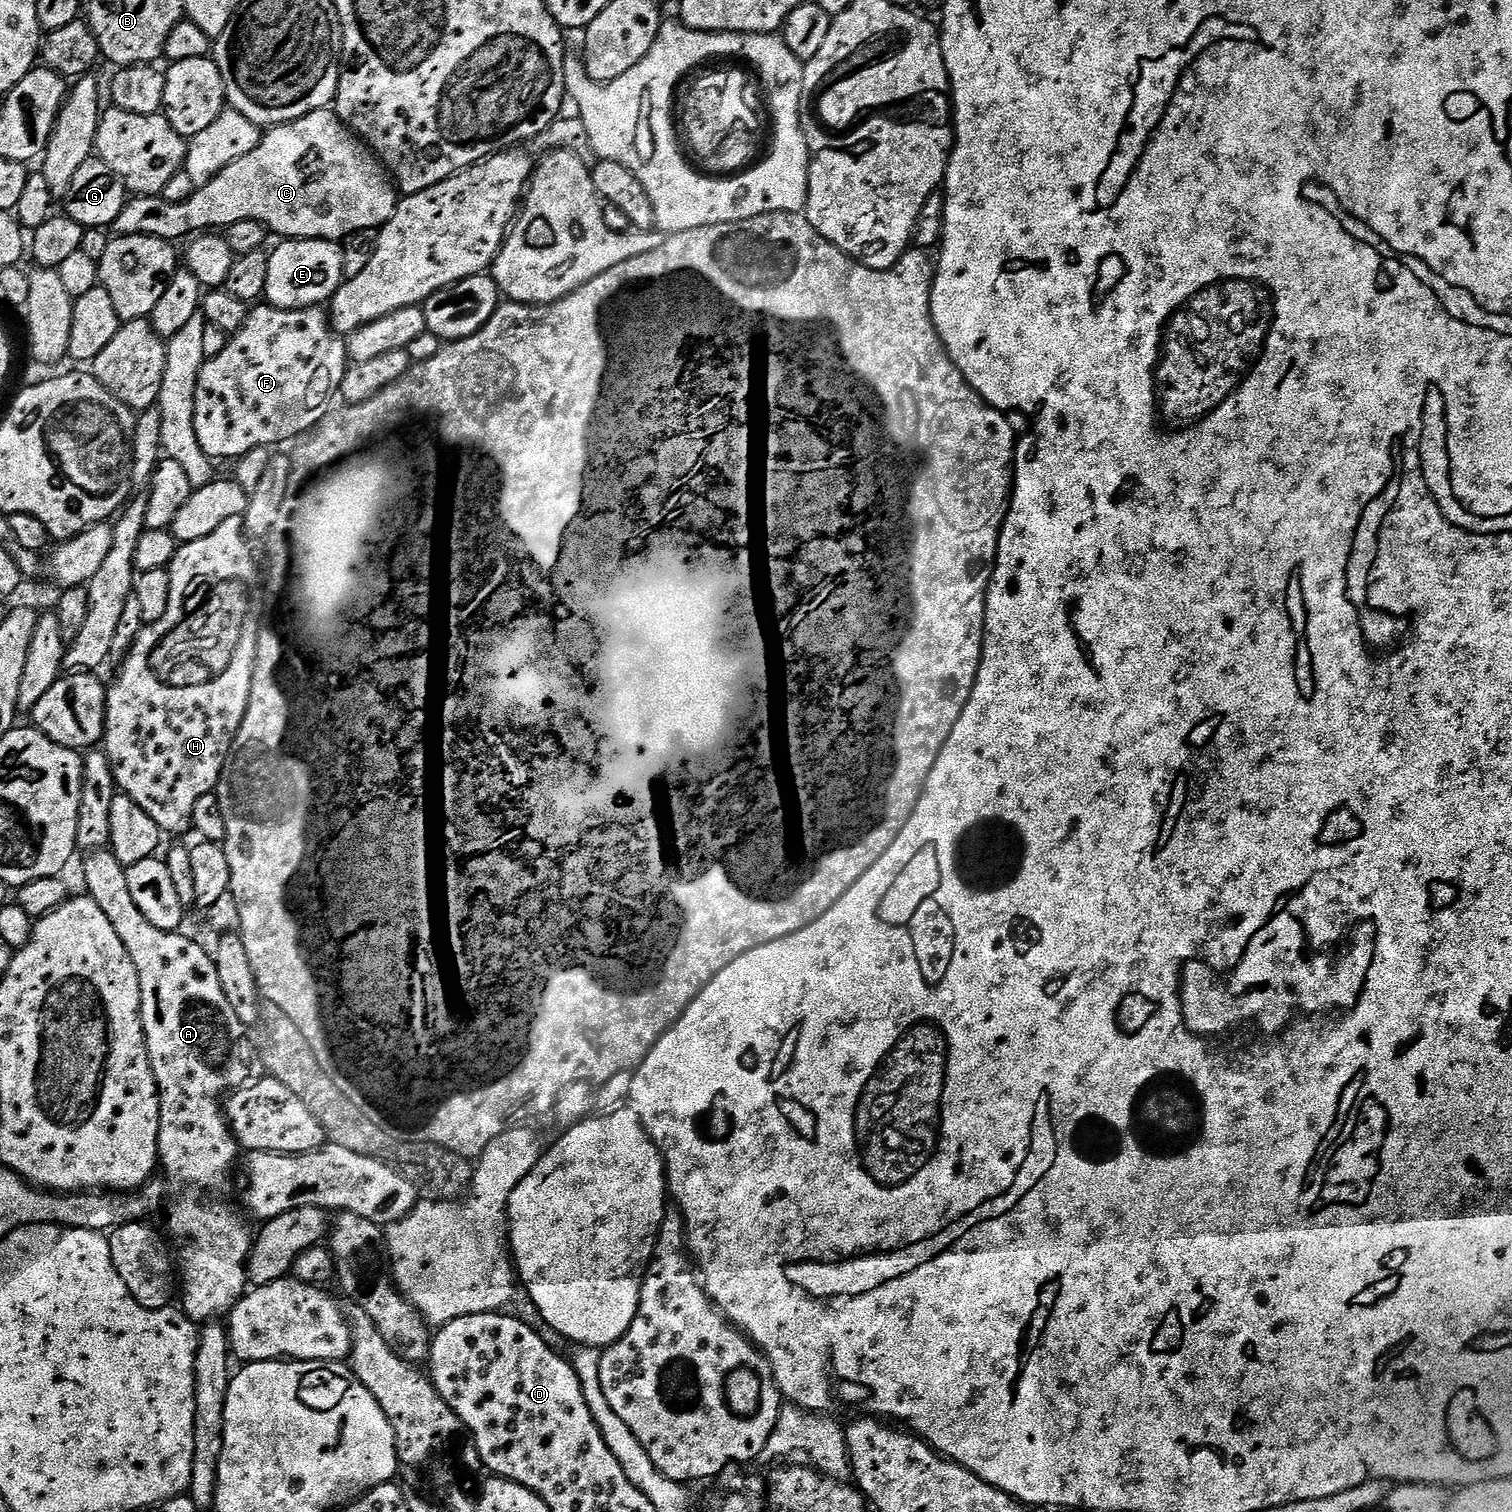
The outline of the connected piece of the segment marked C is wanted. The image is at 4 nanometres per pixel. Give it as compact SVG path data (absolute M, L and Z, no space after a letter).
M327 107L322 110L314 110L297 120L291 120L288 124L278 124L274 128L267 129L261 135L258 146L254 146L254 150L250 150L250 154L242 154L242 158L238 158L238 162L230 162L230 166L226 166L226 170L222 170L217 176L210 178L210 182L206 182L206 186L197 188L194 194L190 194L190 198L186 198L182 202L170 202L165 200L163 195L132 196L125 203L122 214L118 214L118 218L111 224L110 228L116 236L153 236L154 238L162 238L169 242L177 242L176 240L182 239L183 236L192 238L197 234L207 233L209 230L226 230L234 222L253 220L264 225L269 233L277 232L277 237L280 238L287 238L289 240L335 240L340 242L343 241L344 237L355 232L361 232L367 228L377 230L383 228L387 220L394 214L397 203L397 189L394 187L385 165L378 159L375 151L369 148L347 124L342 123L331 107Z

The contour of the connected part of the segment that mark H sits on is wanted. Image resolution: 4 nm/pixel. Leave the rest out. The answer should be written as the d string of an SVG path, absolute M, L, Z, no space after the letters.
M244 516L238 518L230 518L226 522L222 522L222 526L218 526L218 530L214 530L214 534L206 534L206 538L198 538L189 544L180 544L177 547L176 553L172 558L172 563L166 568L170 578L169 602L166 604L166 612L157 621L144 626L140 633L137 634L136 640L133 641L131 648L128 649L123 657L124 665L120 668L120 677L107 689L108 705L106 706L106 722L104 723L104 739L102 741L102 751L108 756L108 760L112 766L113 778L116 780L116 787L121 793L124 793L130 799L138 804L157 823L161 833L168 832L192 832L193 831L193 816L195 814L195 804L203 796L213 795L217 791L218 785L224 774L224 765L227 764L229 755L235 745L236 735L242 726L242 722L246 718L246 712L250 706L251 684L254 682L254 670L256 669L256 651L258 650L259 634L262 629L260 623L260 615L264 612L264 592L265 589L256 581L256 568L252 568L252 560L248 560L248 548L244 548L244 543L248 540L246 531L244 532Z

